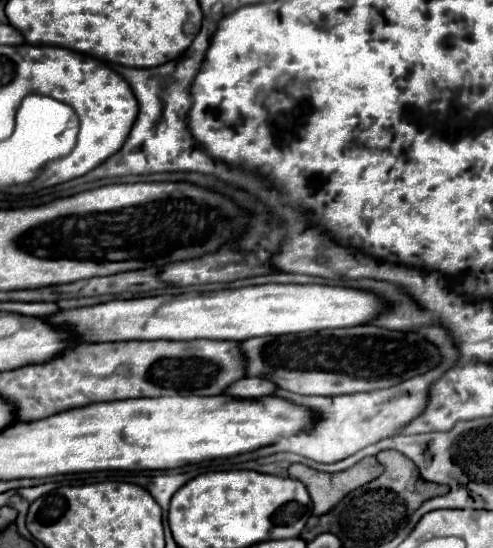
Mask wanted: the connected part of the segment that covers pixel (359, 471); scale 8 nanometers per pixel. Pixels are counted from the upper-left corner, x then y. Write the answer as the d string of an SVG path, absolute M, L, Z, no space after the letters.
M374 456L364 458L362 462L354 464L352 468L340 472L340 474L322 474L316 472L304 464L292 464L288 468L290 478L300 480L314 502L314 514L322 516L326 514L336 502L340 502L350 490L378 478L382 474L382 466Z

